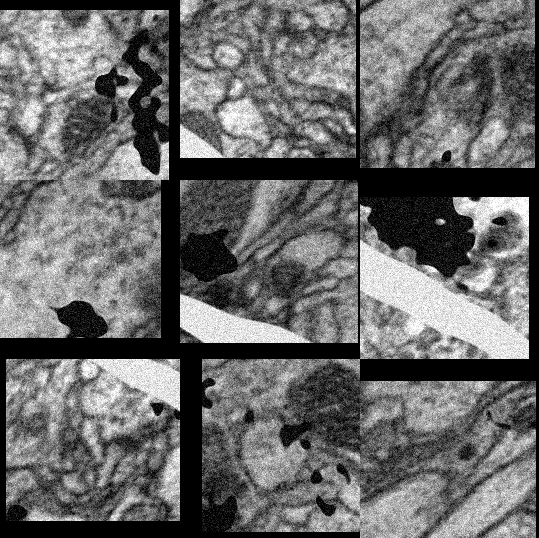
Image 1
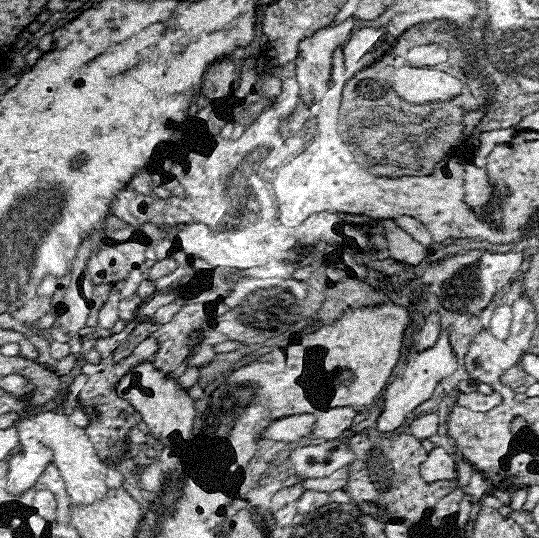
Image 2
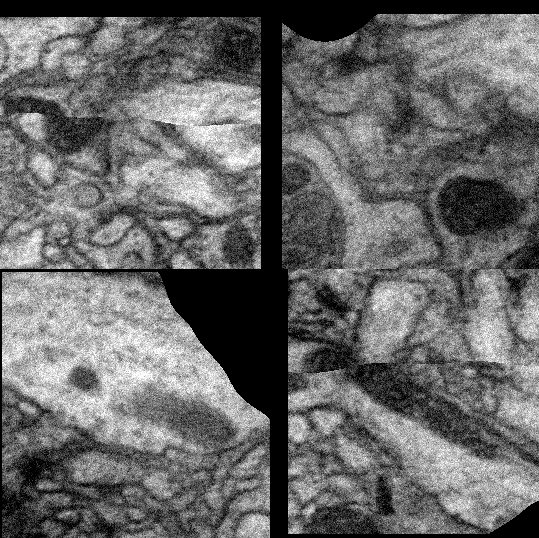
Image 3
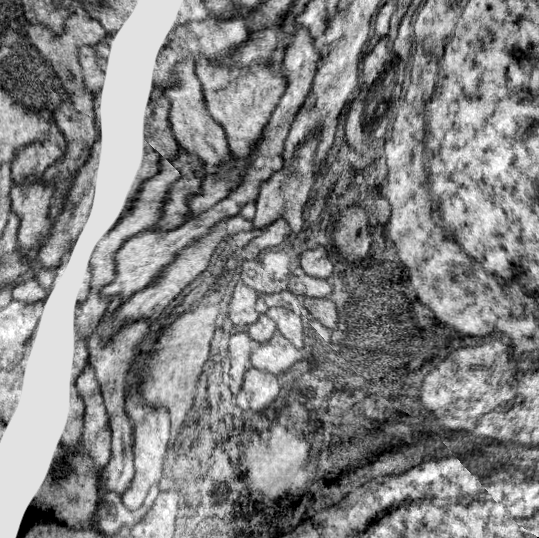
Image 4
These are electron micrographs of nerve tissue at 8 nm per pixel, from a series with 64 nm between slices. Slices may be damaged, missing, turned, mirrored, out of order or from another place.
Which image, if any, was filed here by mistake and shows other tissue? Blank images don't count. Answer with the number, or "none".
4

